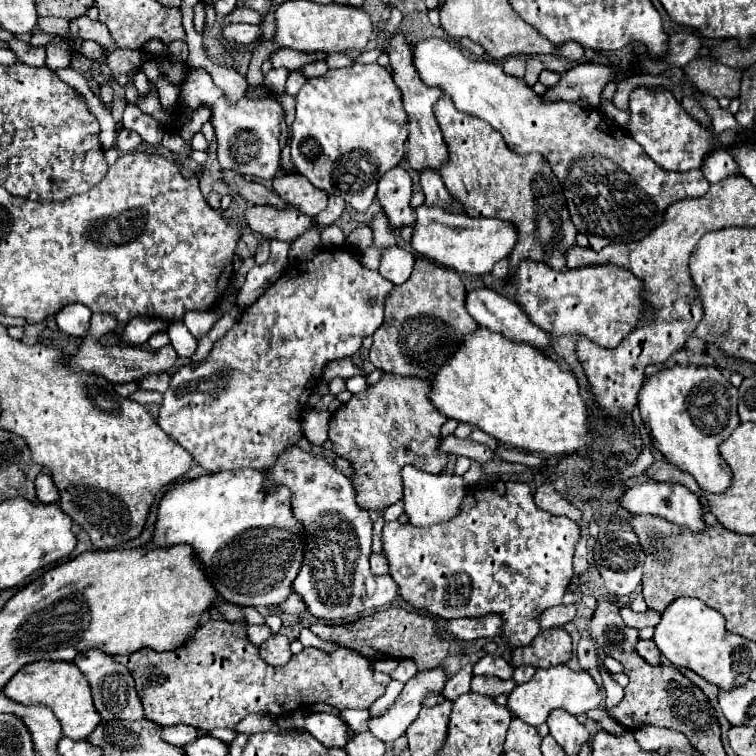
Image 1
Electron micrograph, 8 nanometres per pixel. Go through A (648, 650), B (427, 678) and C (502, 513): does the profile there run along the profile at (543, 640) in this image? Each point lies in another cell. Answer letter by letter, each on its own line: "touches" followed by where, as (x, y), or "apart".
A: apart
B: apart
C: touches (528, 644)

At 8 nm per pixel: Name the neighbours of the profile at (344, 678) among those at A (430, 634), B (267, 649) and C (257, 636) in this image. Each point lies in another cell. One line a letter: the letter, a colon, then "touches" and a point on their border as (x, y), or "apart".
A: touches (357, 651)
B: touches (269, 663)
C: touches (248, 637)

